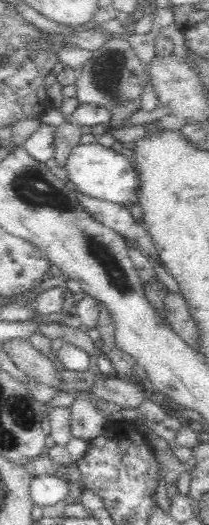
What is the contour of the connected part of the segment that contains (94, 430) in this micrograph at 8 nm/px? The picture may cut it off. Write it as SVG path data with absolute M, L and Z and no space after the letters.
M85 393L77 395L69 408L69 426L71 437L89 441L103 433L107 420L96 405L97 398L91 399Z

